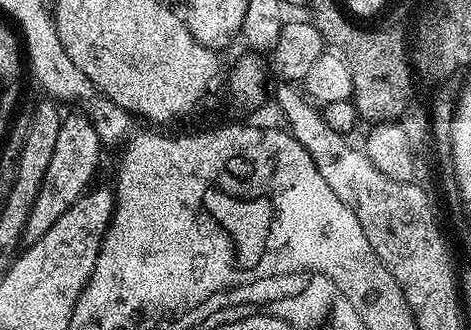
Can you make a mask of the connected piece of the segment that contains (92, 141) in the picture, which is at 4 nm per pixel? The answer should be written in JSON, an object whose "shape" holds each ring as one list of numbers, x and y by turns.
{"shape":[[75,110,72,116,64,115,61,119,61,130,57,130,57,143,53,149,53,158,49,161,49,170,45,170,45,178,41,181,41,188,37,190,37,200,33,202,33,208,29,210,29,216,25,222,22,243,24,245,37,242,73,202,82,196,92,185,91,179,99,168,99,144,101,137,95,129,90,115]]}

